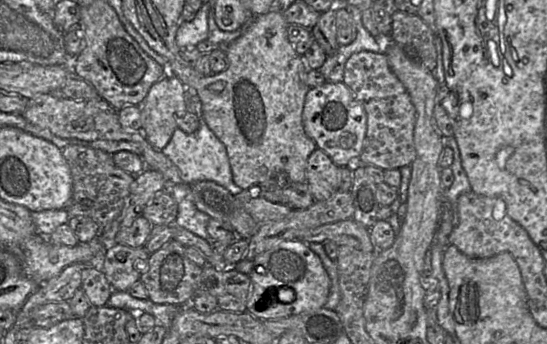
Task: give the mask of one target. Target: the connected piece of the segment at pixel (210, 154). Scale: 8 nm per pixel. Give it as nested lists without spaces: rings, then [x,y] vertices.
[[[186,88],[186,106],[187,111],[191,111],[198,117],[198,129],[194,133],[186,133],[178,127],[170,141],[161,150],[162,153],[178,168],[183,184],[191,185],[200,181],[213,181],[226,188],[233,195],[237,195],[243,189],[233,181],[226,147],[206,124],[200,98],[192,88]]]

